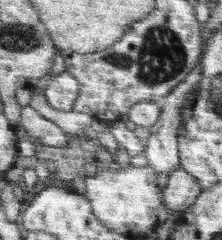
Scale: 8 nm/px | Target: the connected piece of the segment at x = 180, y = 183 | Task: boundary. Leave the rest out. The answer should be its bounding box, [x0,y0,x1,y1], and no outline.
[163,166,203,216]

